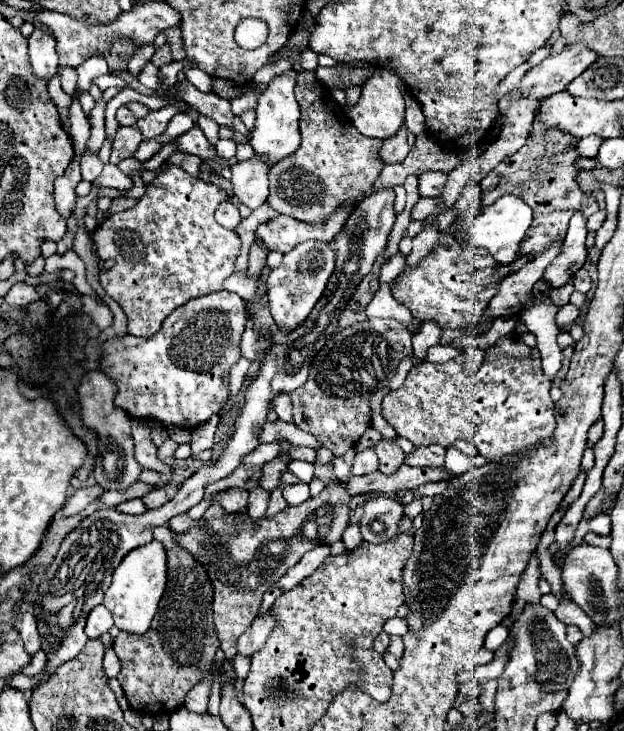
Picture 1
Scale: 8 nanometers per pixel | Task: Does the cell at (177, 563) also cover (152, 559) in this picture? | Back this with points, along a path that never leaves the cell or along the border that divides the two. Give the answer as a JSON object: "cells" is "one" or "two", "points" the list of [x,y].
{"cells":"two","points":[[121,631],[135,635],[147,632],[158,611],[160,600],[164,595],[168,581],[167,554],[164,545],[154,540]]}

